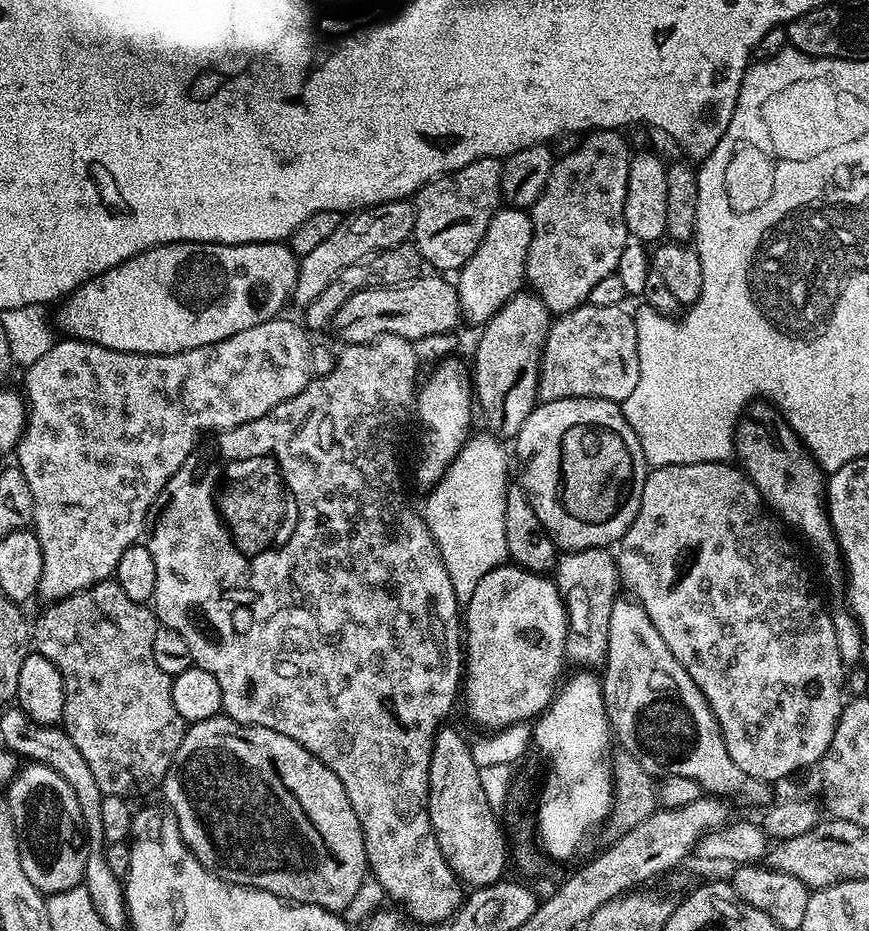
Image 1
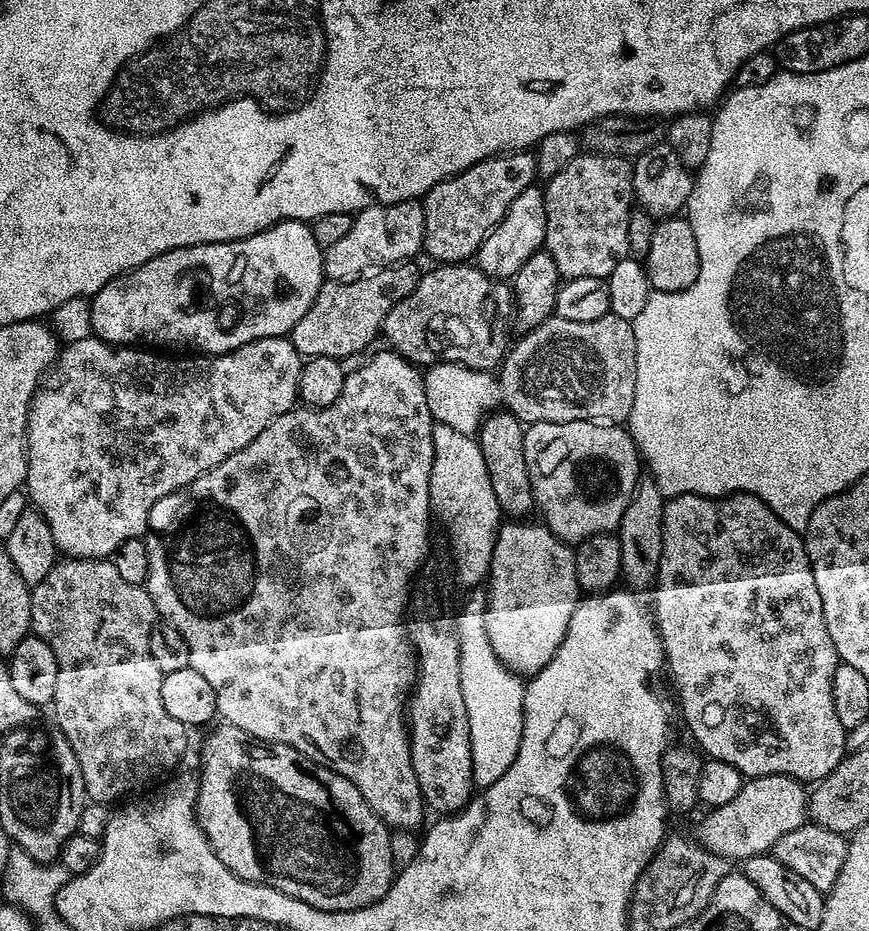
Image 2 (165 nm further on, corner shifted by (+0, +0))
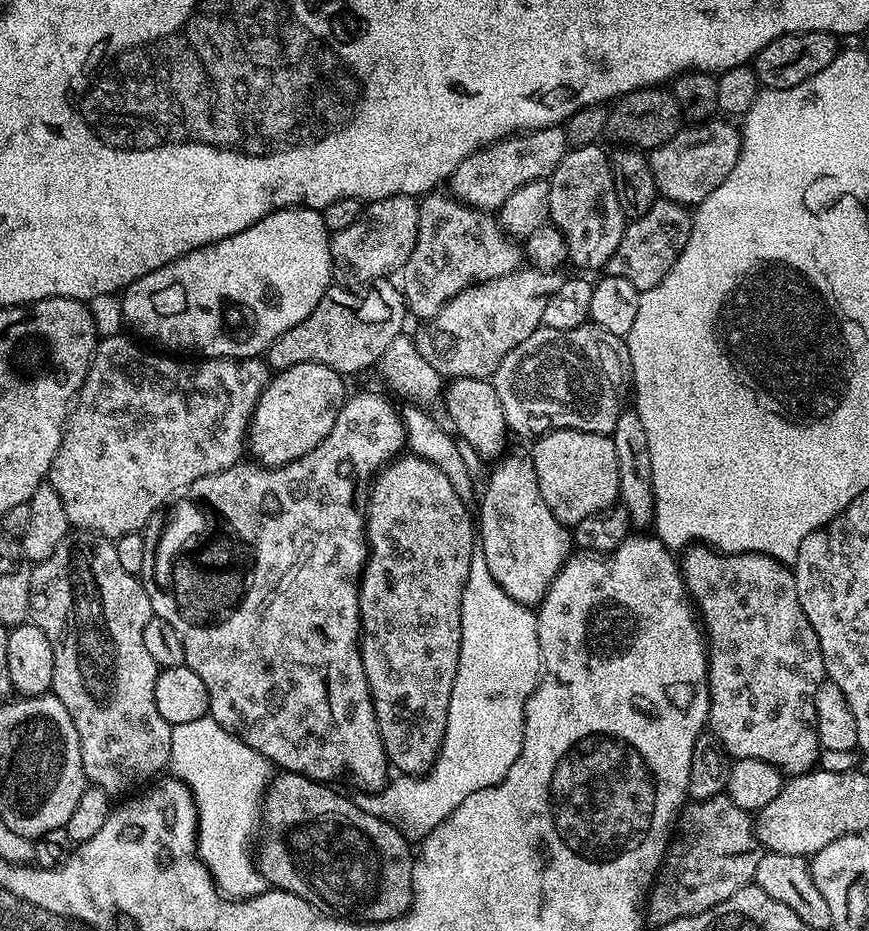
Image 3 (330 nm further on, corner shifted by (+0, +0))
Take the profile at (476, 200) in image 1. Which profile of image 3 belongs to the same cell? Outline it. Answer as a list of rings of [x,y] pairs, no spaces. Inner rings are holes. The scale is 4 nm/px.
[[[560,126],[534,128],[523,134],[509,136],[507,140],[498,140],[495,144],[489,144],[488,147],[480,148],[474,154],[470,154],[470,158],[466,158],[456,167],[450,178],[451,195],[464,204],[469,204],[472,208],[480,208],[483,212],[495,213],[506,202],[506,198],[510,198],[510,194],[514,194],[514,190],[526,186],[526,182],[534,182],[551,176],[558,166],[558,162],[562,162],[562,158],[568,152],[569,147],[568,136],[563,127]]]

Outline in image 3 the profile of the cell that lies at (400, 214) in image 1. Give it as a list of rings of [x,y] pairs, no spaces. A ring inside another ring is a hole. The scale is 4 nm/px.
[[[391,196],[390,198],[386,198],[385,200],[373,200],[373,201],[371,201],[371,203],[369,203],[367,205],[367,207],[365,207],[364,213],[362,213],[360,215],[360,217],[358,218],[358,222],[354,222],[354,226],[346,226],[346,230],[342,230],[341,232],[335,233],[335,235],[333,235],[331,237],[331,242],[332,242],[332,262],[333,262],[335,271],[337,273],[345,272],[345,274],[348,275],[349,278],[352,279],[352,280],[380,280],[381,279],[380,281],[383,281],[385,278],[388,278],[388,277],[384,277],[383,278],[383,276],[388,276],[388,275],[391,274],[391,272],[399,273],[401,271],[401,269],[403,269],[405,262],[408,261],[408,259],[410,258],[410,254],[414,250],[414,242],[418,238],[418,214],[419,213],[420,213],[420,206],[419,206],[417,197],[415,197],[415,196]]]

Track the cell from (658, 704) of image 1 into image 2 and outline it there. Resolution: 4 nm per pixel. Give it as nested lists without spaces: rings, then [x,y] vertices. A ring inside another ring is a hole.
[[[641,475],[634,494],[626,506],[626,514],[622,514],[618,539],[622,546],[622,566],[620,575],[623,583],[629,589],[641,590],[647,586],[655,585],[656,575],[662,562],[662,542],[664,541],[664,506],[666,497],[662,490],[652,481],[651,475]]]

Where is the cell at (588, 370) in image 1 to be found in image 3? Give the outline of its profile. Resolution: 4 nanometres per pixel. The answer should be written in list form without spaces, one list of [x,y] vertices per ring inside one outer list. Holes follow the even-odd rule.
[[[586,323],[574,330],[554,330],[539,327],[526,342],[514,346],[491,377],[496,387],[498,402],[506,414],[506,422],[513,433],[539,438],[545,432],[558,428],[577,428],[579,432],[603,432],[610,434],[618,426],[618,418],[626,411],[624,399],[629,399],[632,388],[632,363],[630,350],[621,337],[602,330],[597,324]]]

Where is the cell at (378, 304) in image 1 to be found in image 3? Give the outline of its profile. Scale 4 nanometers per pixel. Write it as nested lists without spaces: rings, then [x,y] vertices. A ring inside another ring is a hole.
[[[521,266],[502,278],[476,284],[458,294],[415,337],[418,350],[444,378],[478,378],[496,375],[498,366],[514,346],[526,342],[542,325],[542,313],[550,294],[566,279],[560,270]]]

